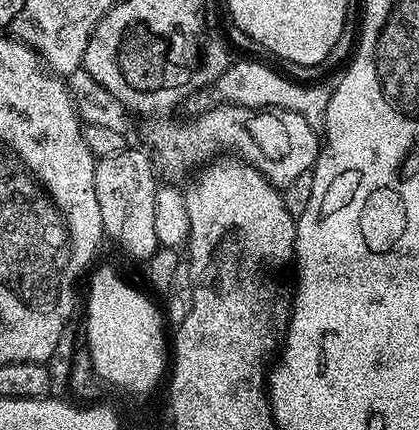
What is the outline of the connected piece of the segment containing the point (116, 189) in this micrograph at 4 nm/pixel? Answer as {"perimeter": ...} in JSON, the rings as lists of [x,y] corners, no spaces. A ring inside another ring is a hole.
{"perimeter":[[[127,148],[115,156],[96,159],[95,168],[95,196],[99,200],[99,216],[103,220],[105,238],[118,242],[138,260],[150,258],[159,249],[155,232],[155,192],[159,179],[153,175],[154,163],[146,154]]]}

